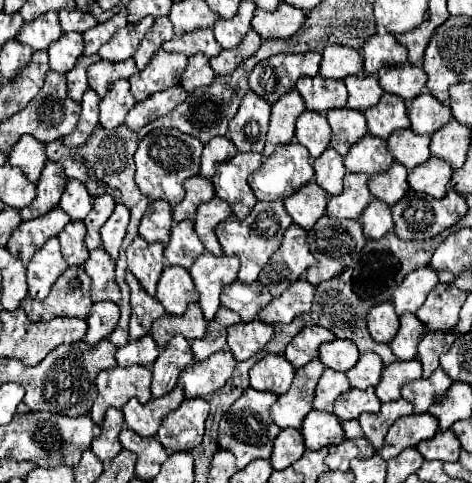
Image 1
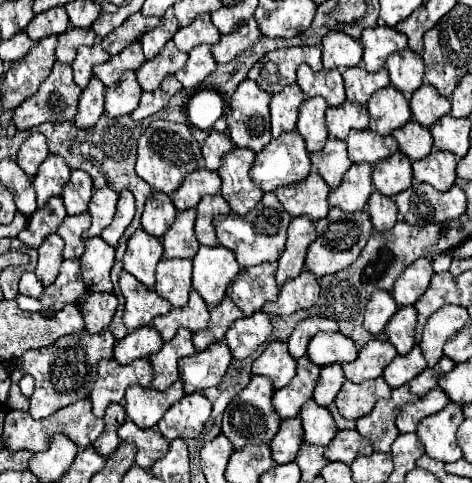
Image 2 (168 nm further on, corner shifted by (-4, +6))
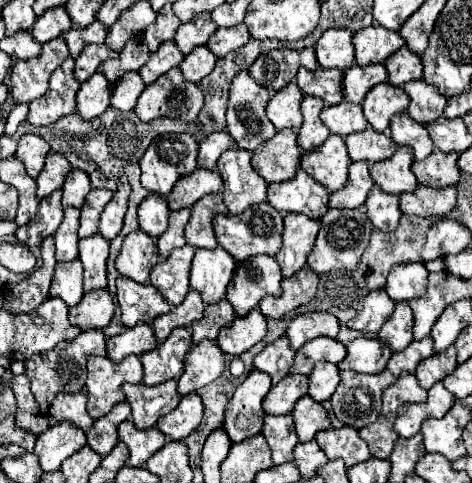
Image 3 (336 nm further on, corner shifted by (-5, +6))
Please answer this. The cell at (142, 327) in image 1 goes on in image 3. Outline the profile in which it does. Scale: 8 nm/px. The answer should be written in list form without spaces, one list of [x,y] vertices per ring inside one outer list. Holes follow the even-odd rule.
[[[118,276],[118,304],[122,312],[122,324],[126,328],[138,322],[152,322],[160,314],[170,310],[170,304],[150,284],[138,284],[126,276]]]

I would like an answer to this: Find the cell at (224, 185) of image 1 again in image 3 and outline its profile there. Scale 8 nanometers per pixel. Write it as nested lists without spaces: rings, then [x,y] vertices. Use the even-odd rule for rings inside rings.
[[[232,148],[224,152],[218,160],[218,170],[224,180],[224,204],[232,214],[240,214],[250,206],[266,200],[268,184],[250,166],[252,152],[242,148]]]

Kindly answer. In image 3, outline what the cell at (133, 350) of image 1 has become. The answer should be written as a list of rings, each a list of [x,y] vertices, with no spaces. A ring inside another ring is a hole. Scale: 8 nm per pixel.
[[[140,322],[132,328],[126,328],[122,334],[112,336],[112,338],[106,340],[108,358],[112,362],[122,362],[130,354],[142,356],[144,352],[148,352],[156,346],[158,346],[158,340],[154,336],[154,330],[146,322]]]

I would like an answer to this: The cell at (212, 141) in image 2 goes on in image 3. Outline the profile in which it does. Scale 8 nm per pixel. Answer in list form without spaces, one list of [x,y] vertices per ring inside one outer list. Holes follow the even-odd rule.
[[[214,132],[210,136],[206,136],[200,142],[200,152],[198,152],[198,166],[200,168],[208,168],[214,170],[216,162],[220,158],[222,152],[234,148],[236,142],[232,140],[232,136],[228,132]]]

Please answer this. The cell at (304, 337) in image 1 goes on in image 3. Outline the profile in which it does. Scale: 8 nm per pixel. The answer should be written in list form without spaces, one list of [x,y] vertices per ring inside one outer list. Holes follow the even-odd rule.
[[[308,312],[308,314],[296,316],[290,322],[286,336],[290,340],[290,348],[300,350],[308,340],[312,340],[316,336],[336,338],[338,328],[340,328],[340,324],[338,324],[336,316],[332,316],[328,312]]]

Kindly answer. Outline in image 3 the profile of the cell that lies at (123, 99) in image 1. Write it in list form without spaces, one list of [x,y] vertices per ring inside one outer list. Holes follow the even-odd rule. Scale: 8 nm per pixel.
[[[126,72],[112,90],[112,98],[110,98],[110,106],[122,112],[134,110],[138,96],[142,94],[142,90],[146,88],[146,84],[142,82],[138,72]]]

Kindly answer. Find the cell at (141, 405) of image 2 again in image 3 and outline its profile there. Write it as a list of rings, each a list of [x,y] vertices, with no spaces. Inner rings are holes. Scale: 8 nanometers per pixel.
[[[168,380],[158,386],[124,384],[122,390],[126,394],[126,402],[132,406],[132,422],[140,430],[154,426],[160,416],[174,410],[180,402],[176,380]]]

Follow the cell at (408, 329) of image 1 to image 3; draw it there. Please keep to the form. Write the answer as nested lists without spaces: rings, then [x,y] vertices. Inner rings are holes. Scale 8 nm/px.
[[[398,302],[392,316],[382,324],[378,338],[392,348],[392,352],[402,352],[412,342],[414,314],[408,302]]]

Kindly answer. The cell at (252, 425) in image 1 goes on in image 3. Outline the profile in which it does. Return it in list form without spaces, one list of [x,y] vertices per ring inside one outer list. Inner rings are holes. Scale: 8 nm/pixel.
[[[252,370],[248,378],[236,388],[232,400],[226,408],[226,420],[224,430],[228,432],[232,442],[248,440],[262,432],[264,428],[264,408],[262,400],[270,390],[270,376]]]

